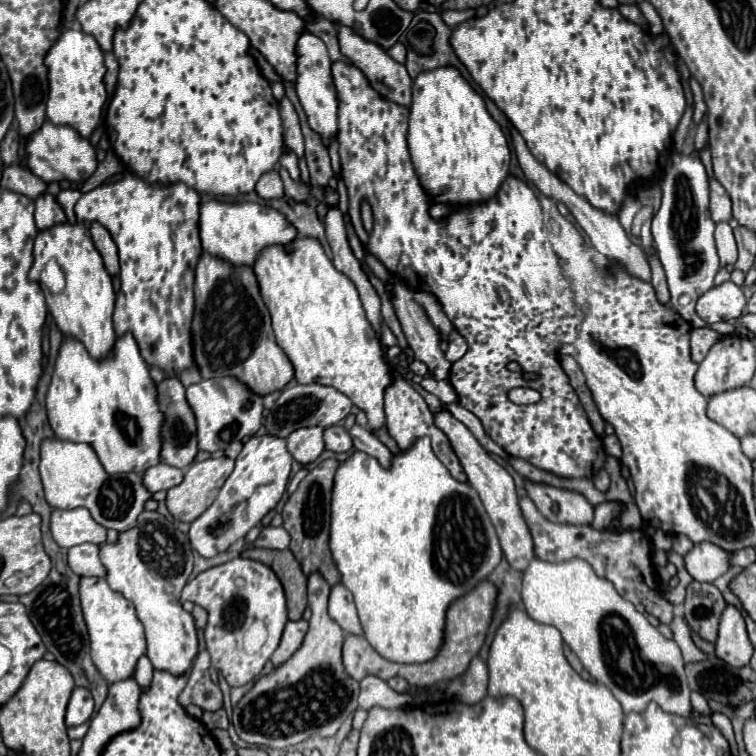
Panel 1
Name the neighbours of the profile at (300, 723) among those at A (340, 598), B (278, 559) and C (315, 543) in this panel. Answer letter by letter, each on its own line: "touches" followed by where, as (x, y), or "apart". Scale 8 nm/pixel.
A: touches (329, 614)
B: touches (306, 591)
C: touches (321, 576)

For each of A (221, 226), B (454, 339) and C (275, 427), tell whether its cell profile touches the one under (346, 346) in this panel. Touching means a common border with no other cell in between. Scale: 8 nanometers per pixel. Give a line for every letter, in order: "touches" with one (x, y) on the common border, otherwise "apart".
A: touches (272, 244)
B: apart
C: touches (330, 385)

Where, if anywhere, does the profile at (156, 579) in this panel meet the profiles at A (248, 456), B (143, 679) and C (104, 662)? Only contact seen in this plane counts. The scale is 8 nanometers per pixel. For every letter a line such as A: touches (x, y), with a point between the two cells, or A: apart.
A: touches (189, 540)
B: touches (149, 660)
C: touches (134, 610)

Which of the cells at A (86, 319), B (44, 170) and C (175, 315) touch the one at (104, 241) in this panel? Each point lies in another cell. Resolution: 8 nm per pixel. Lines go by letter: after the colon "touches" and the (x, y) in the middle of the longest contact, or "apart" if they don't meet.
A: touches (97, 250)
B: apart
C: touches (108, 231)

